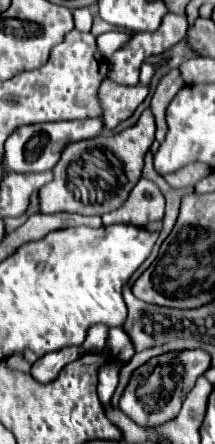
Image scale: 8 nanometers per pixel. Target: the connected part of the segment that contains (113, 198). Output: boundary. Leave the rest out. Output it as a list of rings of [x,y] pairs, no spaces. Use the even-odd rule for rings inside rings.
[[[144,109],[138,123],[134,127],[128,127],[116,135],[108,137],[92,137],[84,141],[74,141],[64,149],[60,161],[52,169],[54,181],[44,185],[44,189],[38,191],[40,211],[44,213],[78,213],[78,215],[104,215],[108,211],[118,209],[130,195],[132,187],[140,179],[140,171],[144,165],[144,153],[150,149],[154,141],[154,115],[150,109]],[[80,183],[80,189],[78,189]],[[92,189],[94,189],[94,203],[92,201]]]

